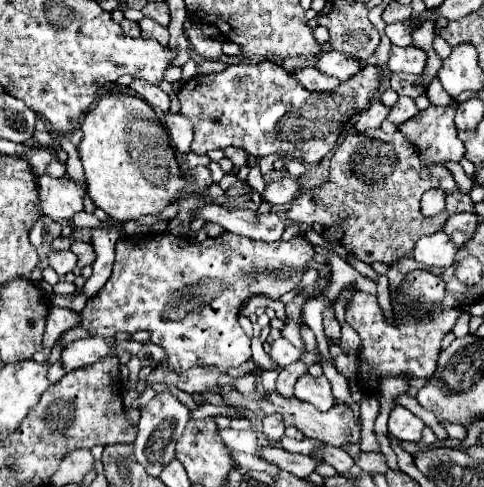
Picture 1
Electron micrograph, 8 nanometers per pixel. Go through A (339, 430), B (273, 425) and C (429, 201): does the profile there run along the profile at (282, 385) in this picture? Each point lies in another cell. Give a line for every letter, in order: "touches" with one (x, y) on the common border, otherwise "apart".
A: touches (282, 395)
B: apart
C: apart

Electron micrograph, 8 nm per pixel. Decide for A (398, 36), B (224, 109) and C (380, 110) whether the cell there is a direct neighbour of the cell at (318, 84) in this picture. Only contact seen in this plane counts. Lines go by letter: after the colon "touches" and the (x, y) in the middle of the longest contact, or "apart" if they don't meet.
A: apart
B: touches (311, 90)
C: apart

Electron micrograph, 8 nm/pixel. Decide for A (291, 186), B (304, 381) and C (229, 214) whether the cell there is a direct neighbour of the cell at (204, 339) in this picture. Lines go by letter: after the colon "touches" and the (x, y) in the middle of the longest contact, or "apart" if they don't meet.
A: apart
B: apart
C: touches (251, 238)

